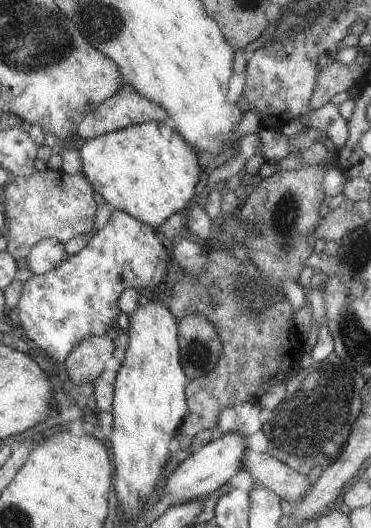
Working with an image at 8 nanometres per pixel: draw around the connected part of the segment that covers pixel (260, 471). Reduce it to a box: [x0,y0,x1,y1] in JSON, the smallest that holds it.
[244,450,313,502]

